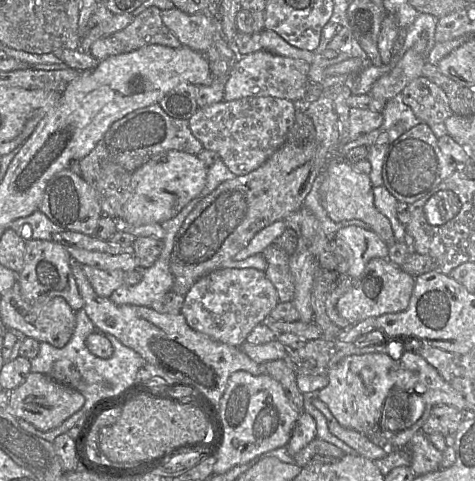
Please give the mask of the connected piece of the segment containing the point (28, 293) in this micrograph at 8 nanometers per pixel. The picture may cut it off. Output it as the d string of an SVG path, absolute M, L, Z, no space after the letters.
M53 240L25 241L23 269L17 274L22 297L27 302L47 301L53 297L62 297L76 312L83 308L84 301L79 293L71 269L72 258L67 247Z

